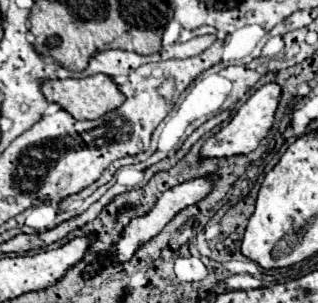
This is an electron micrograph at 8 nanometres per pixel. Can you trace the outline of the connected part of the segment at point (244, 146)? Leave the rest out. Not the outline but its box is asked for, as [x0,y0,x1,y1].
[200,83,282,157]

